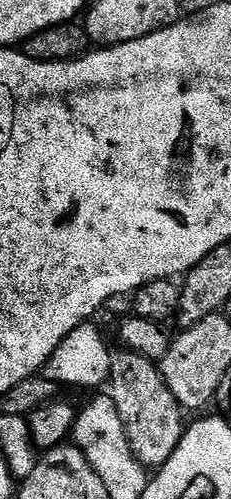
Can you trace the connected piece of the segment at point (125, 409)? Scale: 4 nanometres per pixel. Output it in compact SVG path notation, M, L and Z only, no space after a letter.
M122 348L109 359L108 395L115 403L119 416L126 427L127 443L138 463L146 470L156 471L169 464L173 453L181 445L181 436L187 433L186 422L181 422L181 404L171 395L161 370L154 362Z

